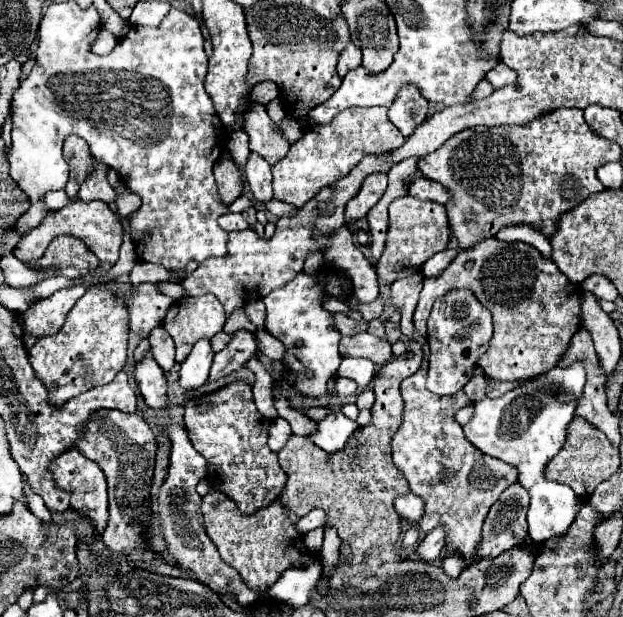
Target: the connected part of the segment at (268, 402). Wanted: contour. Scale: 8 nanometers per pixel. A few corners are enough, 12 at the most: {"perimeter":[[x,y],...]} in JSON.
{"perimeter":[[252,356],[246,362],[256,374],[254,402],[268,420],[278,418],[272,398],[272,376]]}

